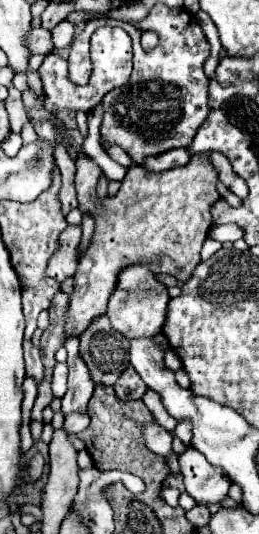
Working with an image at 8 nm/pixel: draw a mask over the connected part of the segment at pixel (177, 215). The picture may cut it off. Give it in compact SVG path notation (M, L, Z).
M80 151L76 157L76 193L82 213L92 213L96 231L90 247L80 259L74 275L74 293L66 313L66 335L82 333L96 315L106 313L108 297L114 291L116 275L132 263L154 263L154 273L170 273L178 281L188 281L200 263L200 249L212 227L212 205L222 199L216 191L218 171L208 153L196 153L188 165L162 173L146 173L139 166L129 168L117 196L130 197L130 202L117 198L98 199L96 185L102 169L96 161Z

